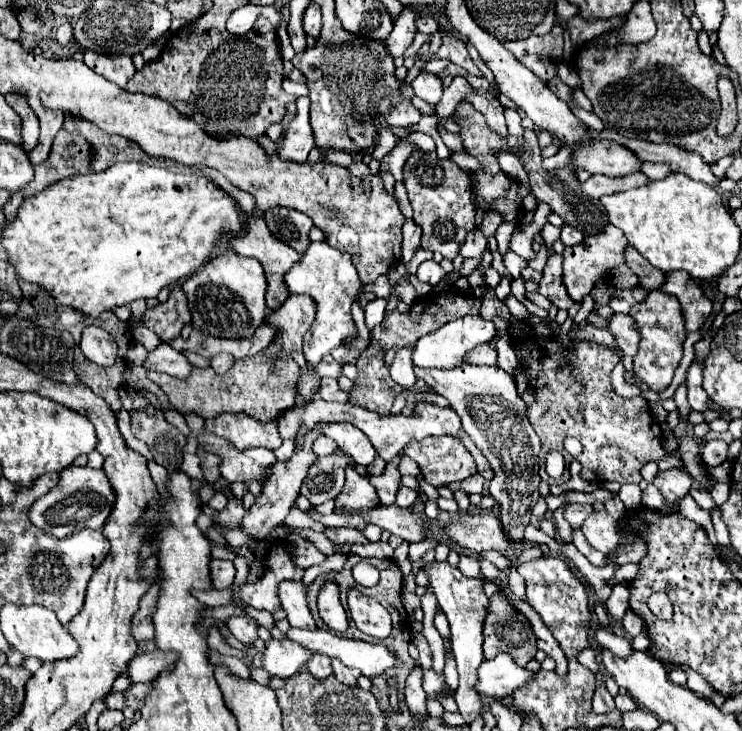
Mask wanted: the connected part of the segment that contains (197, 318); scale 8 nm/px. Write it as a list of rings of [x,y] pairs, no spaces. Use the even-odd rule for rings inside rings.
[[[226,251],[210,259],[198,273],[194,273],[182,283],[182,289],[186,293],[188,307],[192,313],[192,327],[198,327],[212,337],[252,337],[252,333],[264,323],[268,313],[264,299],[266,277],[262,265],[256,259],[242,257],[234,251]]]

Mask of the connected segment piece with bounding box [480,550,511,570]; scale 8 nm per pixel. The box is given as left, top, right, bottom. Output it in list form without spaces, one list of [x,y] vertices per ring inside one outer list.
[[[496,550],[481,552],[480,556],[483,557],[483,559],[491,561],[500,570],[504,570],[504,569],[508,568],[511,564],[509,560],[507,560],[503,555],[501,555]]]

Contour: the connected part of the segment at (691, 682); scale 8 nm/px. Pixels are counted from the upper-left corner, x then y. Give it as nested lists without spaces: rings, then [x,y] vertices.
[[[660,661],[660,663],[664,663],[666,673],[670,673],[670,671],[684,671],[684,673],[688,675],[686,687],[688,687],[690,691],[694,691],[696,695],[700,697],[710,697],[710,695],[714,693],[714,689],[712,689],[694,669],[690,669],[688,665],[676,665],[676,663],[668,663],[668,661]]]

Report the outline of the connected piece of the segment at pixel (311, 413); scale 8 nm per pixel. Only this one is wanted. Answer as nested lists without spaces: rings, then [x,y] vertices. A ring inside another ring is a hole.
[[[314,399],[304,409],[284,411],[280,421],[278,421],[278,431],[280,431],[282,439],[292,439],[294,441],[296,433],[300,431],[300,425],[308,425],[308,429],[314,429],[322,421],[324,423],[330,423],[330,421],[332,423],[334,421],[352,423],[362,433],[366,433],[366,437],[372,441],[374,449],[378,451],[378,455],[384,461],[390,461],[392,457],[396,457],[404,449],[404,445],[410,443],[410,441],[420,441],[420,439],[430,437],[430,435],[450,435],[450,437],[460,439],[460,433],[462,433],[460,417],[450,407],[442,409],[442,407],[432,405],[432,403],[419,402],[414,413],[410,417],[406,417],[402,413],[400,415],[378,415],[378,413],[372,413],[364,407],[356,407],[356,405],[350,405],[350,403],[328,403],[328,401],[322,401],[322,399]]]

